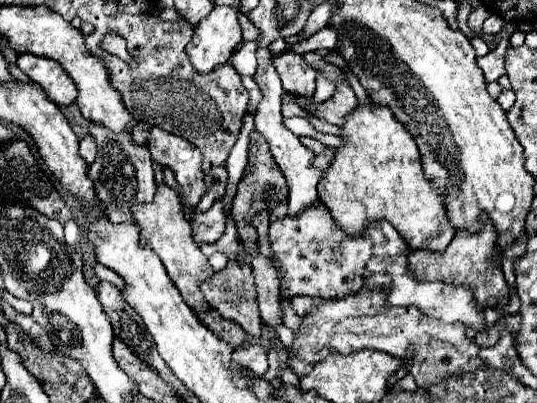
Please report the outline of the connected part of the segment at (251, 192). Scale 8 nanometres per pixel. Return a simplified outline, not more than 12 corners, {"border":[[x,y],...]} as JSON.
{"border":[[254,130],[232,204],[238,236],[254,252],[250,220],[284,198],[286,180]]}

